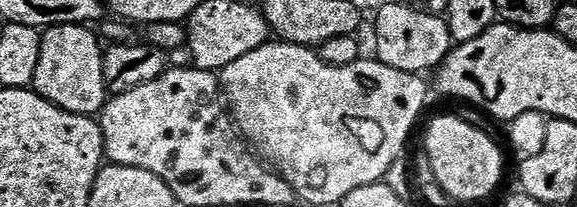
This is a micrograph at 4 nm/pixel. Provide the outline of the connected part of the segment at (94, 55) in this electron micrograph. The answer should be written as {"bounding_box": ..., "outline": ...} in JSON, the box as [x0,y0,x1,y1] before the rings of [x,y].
{"bounding_box":[32,24,107,117],"outline":[[[57,24],[54,28],[46,28],[41,32],[39,66],[35,66],[32,91],[71,114],[96,117],[107,99],[103,78],[104,57],[102,41],[92,27]]]}

